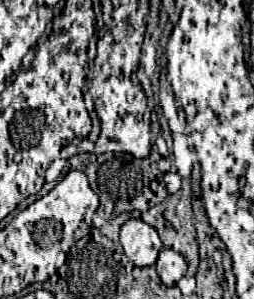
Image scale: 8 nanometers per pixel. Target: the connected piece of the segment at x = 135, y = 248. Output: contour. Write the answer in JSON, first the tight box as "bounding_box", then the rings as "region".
{"bounding_box":[121,218,163,268],"region":[[[129,218],[123,224],[121,246],[129,262],[133,262],[137,268],[153,266],[163,248],[157,230],[145,224],[143,220],[135,220],[135,218]]]}

